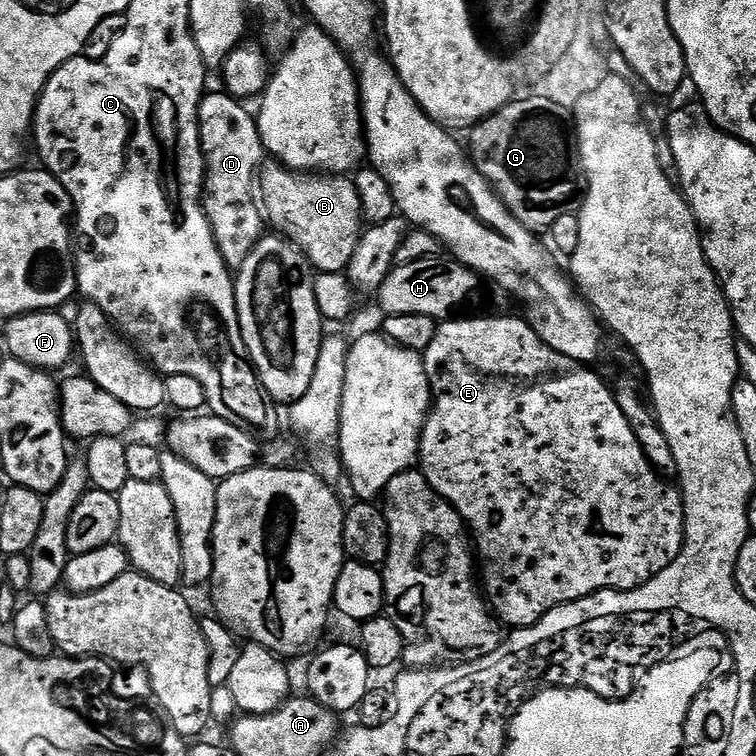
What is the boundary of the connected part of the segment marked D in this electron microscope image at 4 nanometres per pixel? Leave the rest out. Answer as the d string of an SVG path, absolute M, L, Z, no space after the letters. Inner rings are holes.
M209 91L200 100L198 110L198 123L200 124L200 145L204 151L204 187L202 189L202 203L204 213L212 233L216 236L216 245L229 269L239 270L246 262L246 258L254 250L254 246L262 239L266 232L266 220L262 215L259 203L251 204L246 197L255 193L258 188L258 168L256 164L263 165L266 160L264 143L260 137L260 131L256 125L256 117L250 111L243 108L237 97L228 95L227 91Z

